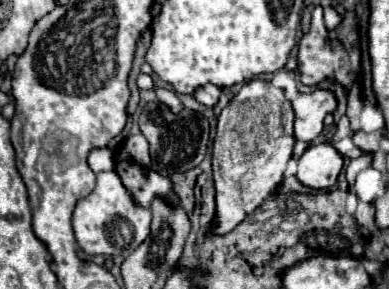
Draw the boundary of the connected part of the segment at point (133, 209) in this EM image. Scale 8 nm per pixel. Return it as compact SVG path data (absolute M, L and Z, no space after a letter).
M110 170L110 172L100 172L96 188L86 198L78 200L72 214L72 230L78 246L86 254L116 256L138 248L146 240L146 236L150 234L150 218L152 218L150 208L134 204L134 196L130 196L118 172Z

